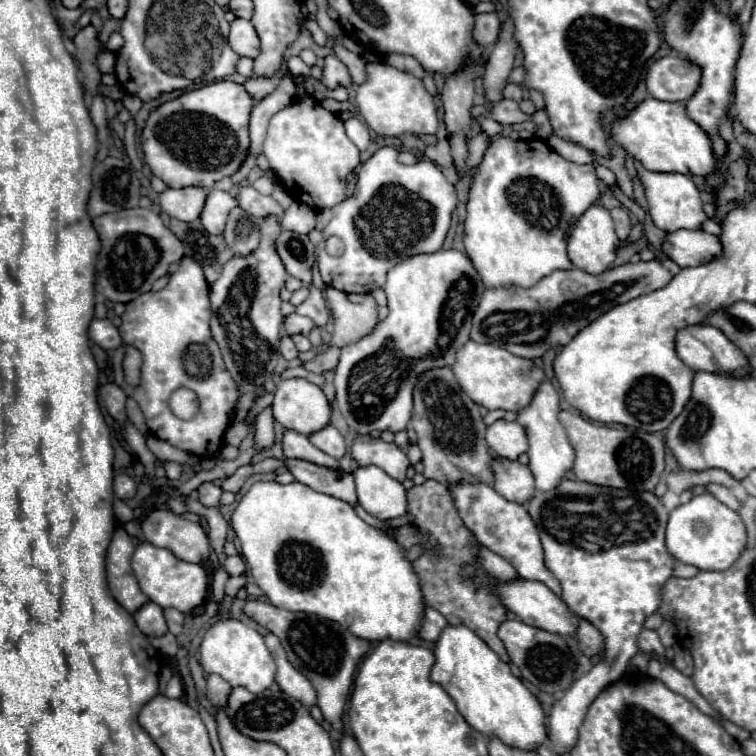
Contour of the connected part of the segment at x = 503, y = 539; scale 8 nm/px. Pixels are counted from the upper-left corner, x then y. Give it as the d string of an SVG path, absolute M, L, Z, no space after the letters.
M459 484L459 486L449 486L449 490L451 490L453 498L455 498L455 506L457 506L465 526L475 534L475 538L485 548L493 550L495 554L499 554L507 562L511 562L515 566L515 570L519 570L521 578L543 582L557 596L561 596L561 586L545 566L543 546L541 546L541 540L539 540L537 528L535 528L529 512L525 510L525 506L519 506L515 502L505 500L495 488L491 488L487 484L483 484L483 486Z

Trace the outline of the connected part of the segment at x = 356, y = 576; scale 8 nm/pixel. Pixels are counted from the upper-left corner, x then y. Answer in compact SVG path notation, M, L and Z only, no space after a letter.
M257 482L239 500L231 528L239 540L241 556L251 568L255 584L269 602L289 612L309 612L339 622L353 636L363 640L399 640L409 642L419 634L425 602L421 582L413 564L405 558L405 548L385 530L363 522L347 502L315 492L305 484Z

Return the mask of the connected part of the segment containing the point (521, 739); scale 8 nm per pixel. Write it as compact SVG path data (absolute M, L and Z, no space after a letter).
M447 626L441 632L435 644L435 666L431 670L431 680L439 682L447 690L447 694L451 694L451 698L457 704L457 710L463 714L467 724L477 732L485 734L487 738L497 738L503 744L519 748L523 752L531 752L549 740L545 712L541 708L539 698L521 682L521 678L513 676L509 672L509 666L467 626Z

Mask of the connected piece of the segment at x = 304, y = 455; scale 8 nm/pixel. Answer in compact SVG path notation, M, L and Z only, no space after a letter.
M285 430L285 436L283 436L283 452L285 452L285 458L299 458L299 460L307 460L307 462L313 462L317 466L323 466L323 468L333 468L337 470L339 468L339 462L335 458L331 458L329 454L321 452L319 448L315 448L307 436L303 434L295 434L291 430Z

